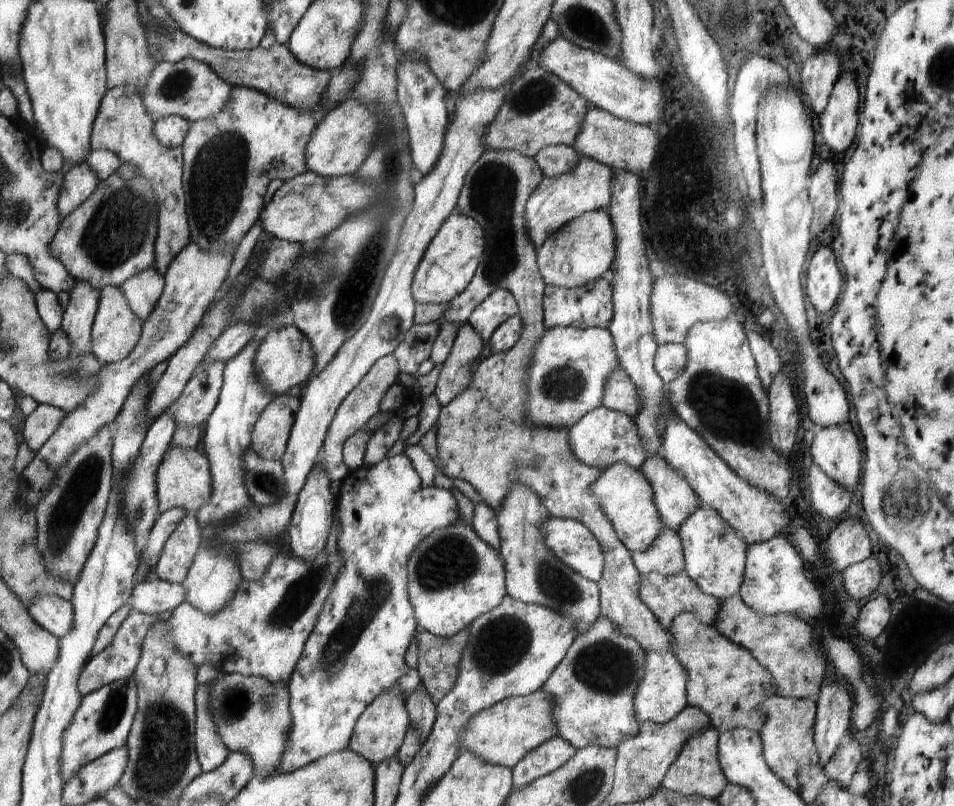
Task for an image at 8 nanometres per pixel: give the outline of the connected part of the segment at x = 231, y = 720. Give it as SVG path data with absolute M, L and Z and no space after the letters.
M230 673L212 683L215 684L212 711L231 753L242 752L247 755L251 759L253 770L262 778L275 775L285 756L293 726L289 681L273 683L262 675L243 676Z

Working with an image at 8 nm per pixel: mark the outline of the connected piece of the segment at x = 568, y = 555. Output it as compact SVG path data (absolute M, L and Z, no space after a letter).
M548 516L548 522L544 522L544 542L570 570L597 583L603 577L603 548L585 523Z

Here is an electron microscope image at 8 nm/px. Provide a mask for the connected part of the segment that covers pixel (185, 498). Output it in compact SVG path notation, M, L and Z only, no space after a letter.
M172 444L158 470L158 498L160 498L158 518L172 508L186 508L188 513L200 512L210 502L212 496L214 496L214 473L208 453L202 455L197 448L180 448Z

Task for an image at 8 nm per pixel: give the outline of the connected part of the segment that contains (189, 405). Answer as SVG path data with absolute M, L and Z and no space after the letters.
M205 362L203 368L190 380L184 394L174 407L179 428L206 426L218 408L225 385L228 362Z

